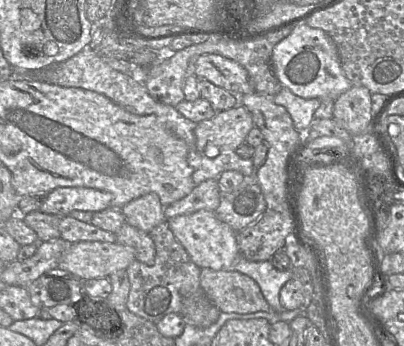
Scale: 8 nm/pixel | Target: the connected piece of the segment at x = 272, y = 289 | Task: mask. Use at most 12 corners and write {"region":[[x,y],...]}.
{"region":[[239,255],[232,270],[251,277],[273,311],[287,311],[280,290],[293,268],[279,271],[271,261]]}

